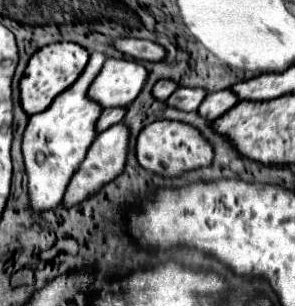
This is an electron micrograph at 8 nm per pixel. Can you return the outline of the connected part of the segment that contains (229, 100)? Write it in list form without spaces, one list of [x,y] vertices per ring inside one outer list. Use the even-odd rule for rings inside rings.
[[[215,91],[215,93],[207,93],[205,99],[201,101],[201,105],[197,107],[197,113],[203,119],[213,121],[215,117],[221,117],[225,111],[229,111],[235,103],[239,103],[239,99],[229,91]]]

